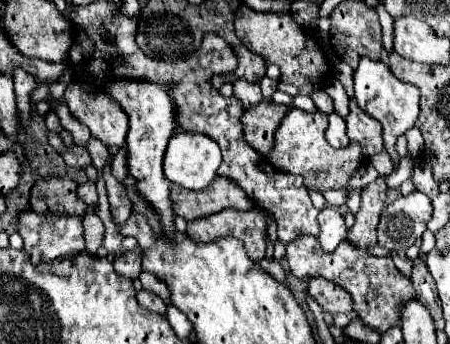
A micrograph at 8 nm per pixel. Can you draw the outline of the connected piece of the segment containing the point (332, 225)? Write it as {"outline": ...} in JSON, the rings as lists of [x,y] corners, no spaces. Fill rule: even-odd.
{"outline":[[[327,206],[325,210],[319,212],[317,216],[317,222],[321,226],[321,234],[319,234],[319,242],[321,242],[321,248],[325,252],[331,252],[339,246],[339,242],[343,242],[347,238],[347,228],[345,228],[345,220],[343,216]]]}

